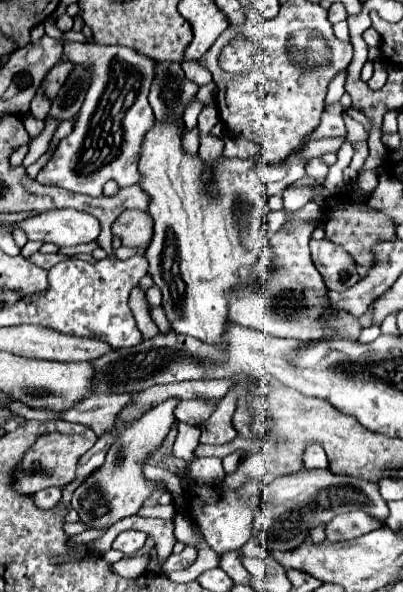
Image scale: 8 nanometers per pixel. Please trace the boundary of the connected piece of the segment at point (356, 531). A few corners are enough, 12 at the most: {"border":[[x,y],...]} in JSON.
{"border":[[364,511],[338,515],[326,525],[328,541],[346,541],[384,523]]}

